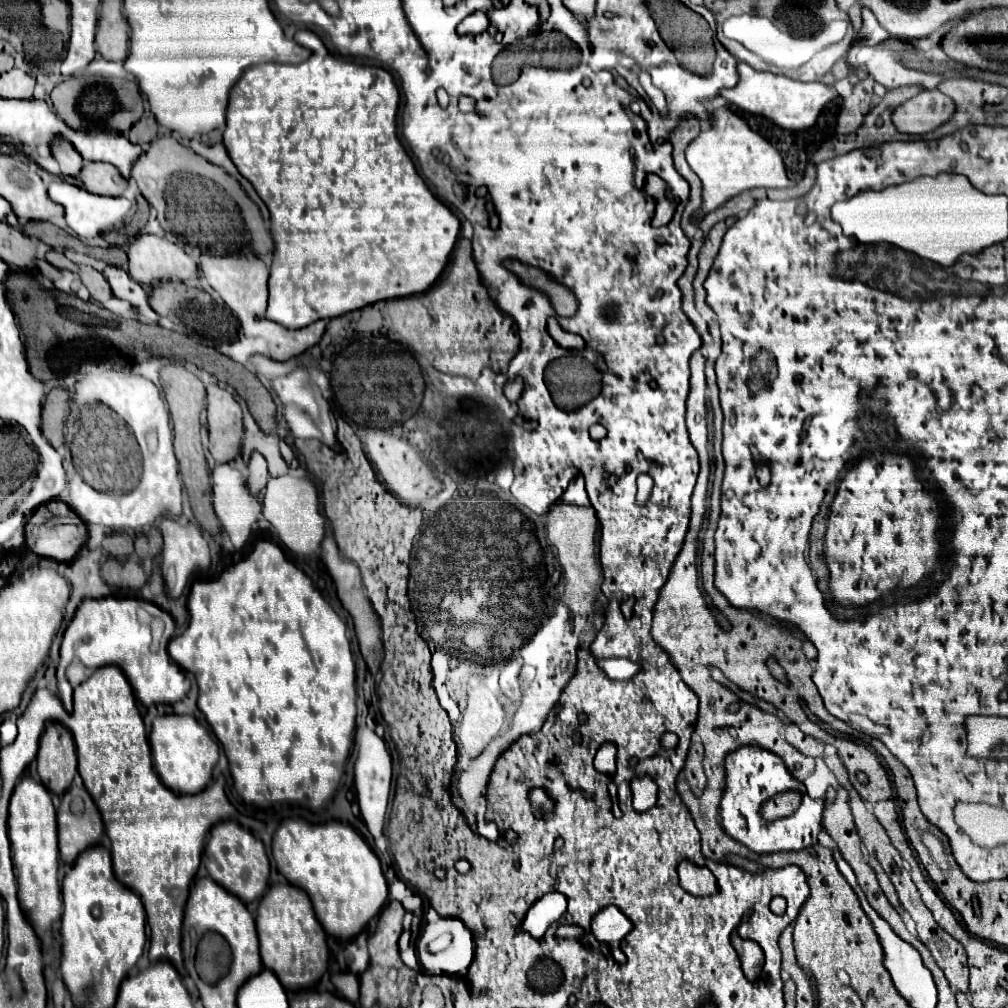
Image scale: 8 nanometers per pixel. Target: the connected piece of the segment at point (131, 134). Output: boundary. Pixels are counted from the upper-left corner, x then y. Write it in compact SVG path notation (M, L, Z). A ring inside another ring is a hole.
M154 115L140 117L140 121L134 123L128 131L128 139L132 143L138 143L138 145L148 145L156 137L158 137L158 123L156 123Z

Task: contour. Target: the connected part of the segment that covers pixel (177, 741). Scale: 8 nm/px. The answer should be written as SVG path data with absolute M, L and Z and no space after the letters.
M158 715L152 723L150 747L154 757L154 767L164 781L176 793L198 793L206 787L212 777L212 767L218 761L220 747L210 735L210 731L198 723L192 715Z

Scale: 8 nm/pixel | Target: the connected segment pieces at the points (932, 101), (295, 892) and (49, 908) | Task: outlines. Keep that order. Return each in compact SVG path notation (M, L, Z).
M938 89L922 91L908 99L892 113L892 121L900 133L922 135L946 123L954 113L952 99L944 97Z
M276 883L260 897L256 929L260 939L260 955L266 969L274 971L280 983L288 989L314 987L328 969L326 933L318 919L314 919L308 895L290 883Z
M24 775L10 799L8 839L12 861L16 863L20 903L36 927L38 935L48 931L62 915L62 891L58 879L58 839L56 839L56 809L50 791L40 779Z

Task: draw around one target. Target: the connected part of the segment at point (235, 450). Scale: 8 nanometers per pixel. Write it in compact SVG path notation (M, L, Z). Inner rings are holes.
M218 383L208 385L208 431L210 453L218 463L228 463L240 453L242 409L234 395Z

